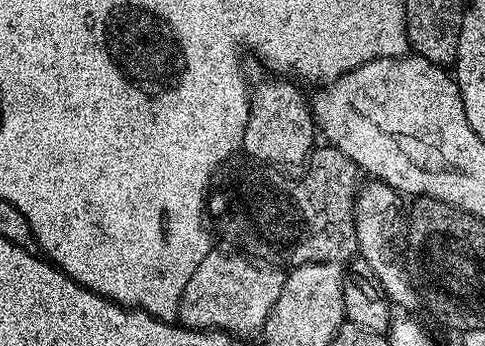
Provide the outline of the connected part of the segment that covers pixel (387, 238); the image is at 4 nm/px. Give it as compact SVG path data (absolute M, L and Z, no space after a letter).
M389 185L384 189L370 189L362 203L356 203L356 239L361 250L368 254L368 269L377 285L384 291L384 296L388 298L393 306L404 311L416 311L422 305L422 297L418 292L416 283L408 271L405 254L396 245L392 245L394 234L392 234L392 217L394 213L388 213L392 207L394 195L388 191L396 191Z

